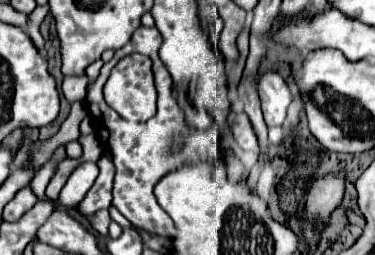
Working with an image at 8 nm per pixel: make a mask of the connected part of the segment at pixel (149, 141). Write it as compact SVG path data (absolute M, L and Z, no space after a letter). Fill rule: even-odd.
M140 26L132 35L130 41L122 48L115 51L113 58L106 62L100 70L100 76L96 78L94 84L90 84L88 88L88 110L92 114L92 126L94 132L100 136L100 140L106 144L106 148L114 154L114 166L116 166L116 176L114 176L114 208L118 208L120 214L124 214L124 218L128 218L132 222L132 226L148 230L152 234L158 236L166 236L166 238L174 238L176 236L176 226L172 222L172 218L160 208L160 204L156 202L154 196L154 186L170 172L182 168L184 164L194 164L194 162L206 162L206 160L216 160L218 154L224 156L224 162L228 164L228 180L232 182L240 182L248 176L248 170L238 170L232 168L234 162L234 152L222 144L218 130L208 128L206 132L194 132L194 130L184 130L184 126L180 126L180 106L176 106L176 100L172 98L172 78L168 74L168 70L164 70L164 64L160 60L158 50L162 44L163 38L156 27ZM138 52L152 58L152 70L154 70L154 78L156 78L156 90L158 95L158 112L154 118L150 118L148 122L142 124L130 124L126 122L122 116L118 116L106 102L102 96L102 86L106 84L106 78L110 76L112 66L120 58L124 58L129 54ZM180 140L180 150L178 152L166 152L168 146L172 146L174 142Z

